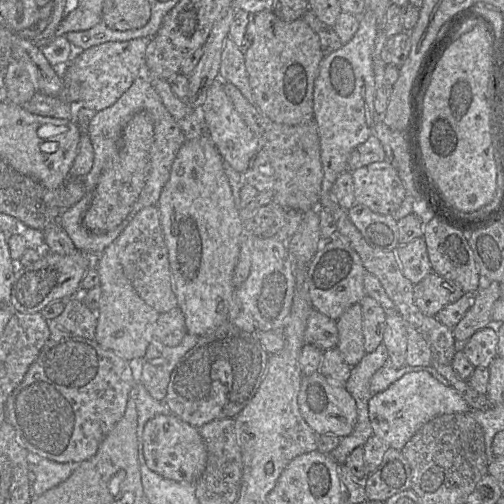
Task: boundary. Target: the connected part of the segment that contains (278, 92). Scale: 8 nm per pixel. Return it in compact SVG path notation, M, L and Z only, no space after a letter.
M260 11L253 15L255 35L244 53L245 67L252 90L254 105L268 120L295 126L313 120L314 83L322 58L320 40L303 18L292 22L279 19L273 11Z

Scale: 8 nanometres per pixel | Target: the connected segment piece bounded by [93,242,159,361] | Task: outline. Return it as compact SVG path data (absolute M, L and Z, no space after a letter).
M115 242L107 246L101 255L93 260L102 289L94 340L102 348L113 351L125 360L143 358L149 343L154 338L154 327L159 313L140 298L125 276Z

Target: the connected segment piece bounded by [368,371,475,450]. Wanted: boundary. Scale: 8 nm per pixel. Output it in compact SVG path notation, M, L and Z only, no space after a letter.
M427 371L403 375L368 403L369 420L373 434L388 447L401 450L411 437L428 421L438 415L453 412L472 412L464 399L448 383L442 383Z

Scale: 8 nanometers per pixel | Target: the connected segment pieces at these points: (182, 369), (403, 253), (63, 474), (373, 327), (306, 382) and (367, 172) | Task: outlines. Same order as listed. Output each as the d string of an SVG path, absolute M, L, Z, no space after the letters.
M225 321L200 336L197 343L179 360L171 373L163 401L172 414L196 428L212 420L235 418L256 394L265 376L269 356L257 334L244 331Z
M423 238L414 239L404 245L398 245L396 257L403 275L412 284L418 283L422 277L432 273Z
M28 454L31 466L32 497L39 496L47 490L63 483L80 463L57 462Z
M364 296L360 302L363 320L364 350L366 353L374 351L383 343L386 311L373 298Z
M320 372L302 376L297 401L303 419L317 435L345 437L355 426L357 408L354 399L346 391L344 384L336 384Z
M387 161L370 163L352 171L355 204L368 207L381 215L391 215L402 203L406 191L395 169Z

